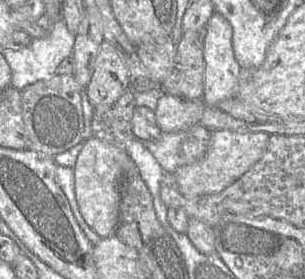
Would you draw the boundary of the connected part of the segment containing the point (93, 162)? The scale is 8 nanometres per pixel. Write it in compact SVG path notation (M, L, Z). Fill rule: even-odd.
M92 137L78 155L73 168L76 201L86 223L101 237L115 235L119 222L121 187L125 173L135 165L125 150Z

